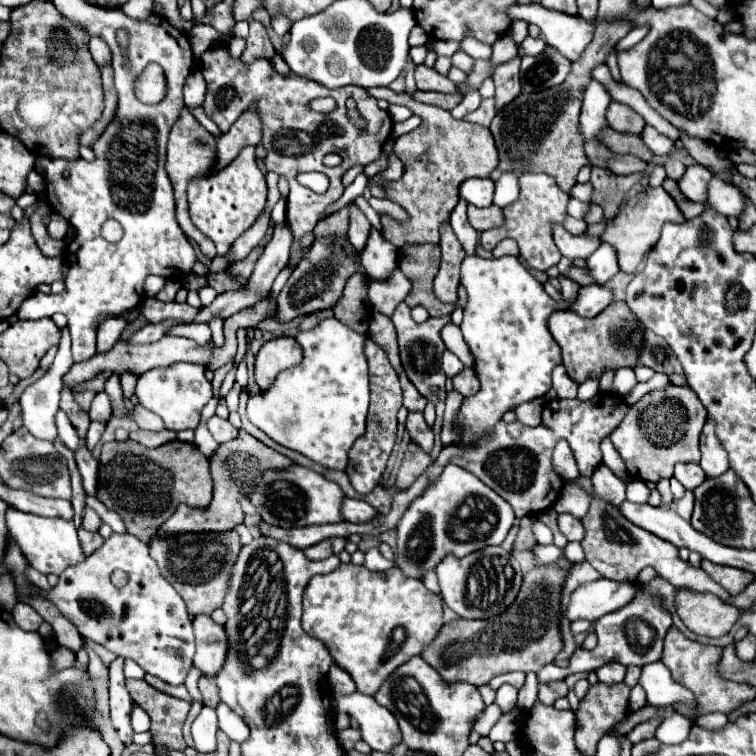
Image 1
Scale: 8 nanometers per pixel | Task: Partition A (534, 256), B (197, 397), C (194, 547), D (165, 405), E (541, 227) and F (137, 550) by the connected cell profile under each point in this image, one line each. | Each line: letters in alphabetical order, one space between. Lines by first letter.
A E
B D
C
F

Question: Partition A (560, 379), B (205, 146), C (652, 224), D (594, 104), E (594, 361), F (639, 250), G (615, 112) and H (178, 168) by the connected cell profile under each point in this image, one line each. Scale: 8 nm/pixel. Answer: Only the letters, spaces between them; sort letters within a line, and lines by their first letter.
A
B H
C F
D
E
G

